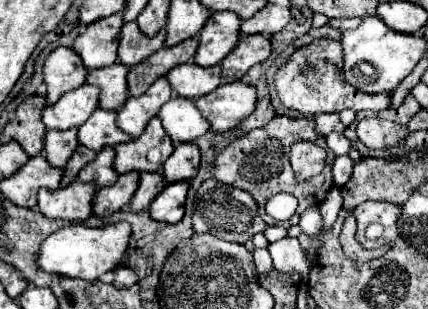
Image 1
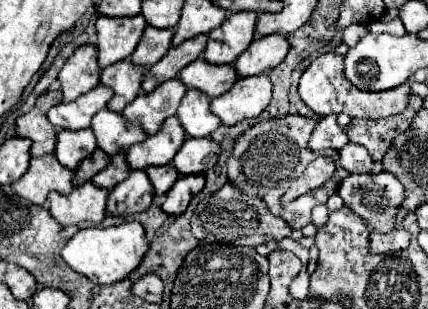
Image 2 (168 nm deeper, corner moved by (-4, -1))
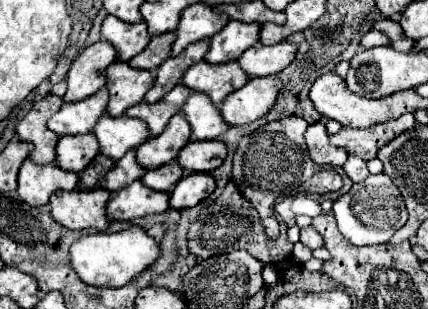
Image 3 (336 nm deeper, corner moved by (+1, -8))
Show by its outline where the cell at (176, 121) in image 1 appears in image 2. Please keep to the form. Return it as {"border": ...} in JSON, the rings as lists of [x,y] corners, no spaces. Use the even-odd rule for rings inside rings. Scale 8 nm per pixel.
{"border":[[[189,89],[183,97],[177,119],[189,137],[209,137],[219,127],[219,117],[209,111],[209,97],[205,93],[197,93],[197,89]]]}

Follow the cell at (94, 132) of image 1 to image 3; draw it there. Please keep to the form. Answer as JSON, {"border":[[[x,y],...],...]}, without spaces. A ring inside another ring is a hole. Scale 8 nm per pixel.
{"border":[[[104,114],[100,116],[92,132],[100,142],[100,154],[110,156],[112,160],[120,160],[128,150],[138,148],[150,138],[150,132],[140,118],[128,116],[112,118]]]}

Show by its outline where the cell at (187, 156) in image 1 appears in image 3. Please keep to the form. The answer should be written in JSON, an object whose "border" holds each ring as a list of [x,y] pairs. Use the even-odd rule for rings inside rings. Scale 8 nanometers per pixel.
{"border":[[[206,140],[206,142],[190,142],[186,144],[176,162],[186,170],[186,172],[212,172],[224,162],[226,148],[224,142],[218,140]]]}

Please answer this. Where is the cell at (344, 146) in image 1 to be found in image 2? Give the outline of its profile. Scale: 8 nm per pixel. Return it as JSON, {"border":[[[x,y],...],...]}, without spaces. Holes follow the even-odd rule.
{"border":[[[347,143],[339,151],[339,157],[341,157],[341,165],[349,173],[371,173],[373,169],[373,159],[369,159],[367,149],[357,143]]]}

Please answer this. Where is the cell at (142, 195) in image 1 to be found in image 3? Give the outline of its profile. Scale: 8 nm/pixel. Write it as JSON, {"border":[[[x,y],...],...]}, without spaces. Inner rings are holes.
{"border":[[[170,162],[170,164],[164,164],[156,170],[148,170],[140,180],[152,188],[152,190],[158,190],[158,192],[168,192],[174,188],[174,184],[184,176],[184,170],[176,164],[176,162]]]}

